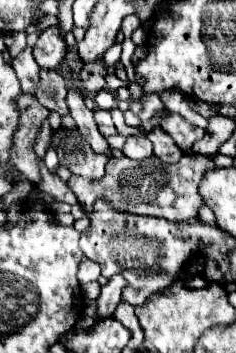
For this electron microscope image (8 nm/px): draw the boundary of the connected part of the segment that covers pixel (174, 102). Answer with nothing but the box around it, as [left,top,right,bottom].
[159,91,207,127]

